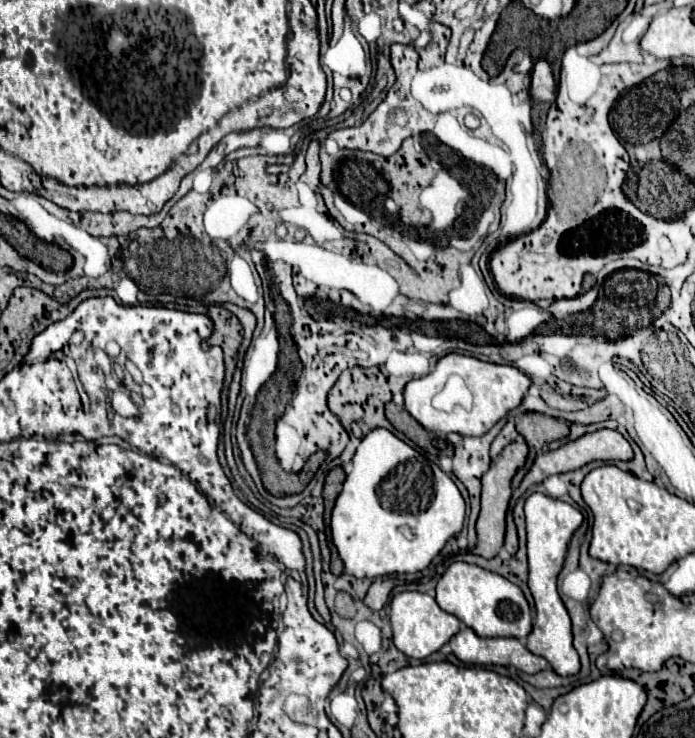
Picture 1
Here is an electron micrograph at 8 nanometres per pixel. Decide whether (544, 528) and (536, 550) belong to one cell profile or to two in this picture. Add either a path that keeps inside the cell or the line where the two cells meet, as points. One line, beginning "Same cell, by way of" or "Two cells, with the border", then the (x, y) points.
Same cell, by way of (534, 538)

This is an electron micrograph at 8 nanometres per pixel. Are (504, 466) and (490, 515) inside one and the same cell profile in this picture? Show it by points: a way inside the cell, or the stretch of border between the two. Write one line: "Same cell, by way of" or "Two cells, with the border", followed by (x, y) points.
Same cell, by way of (501, 491)

